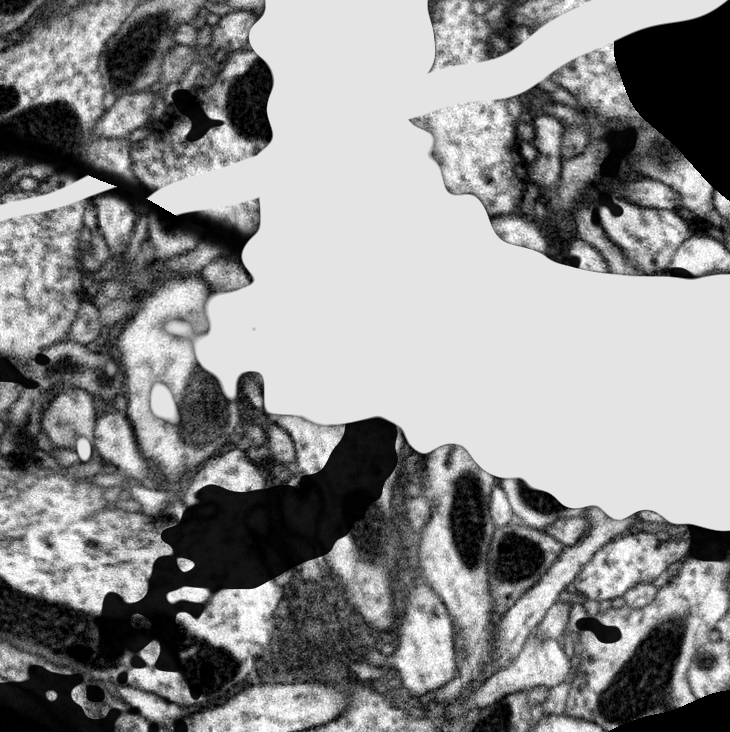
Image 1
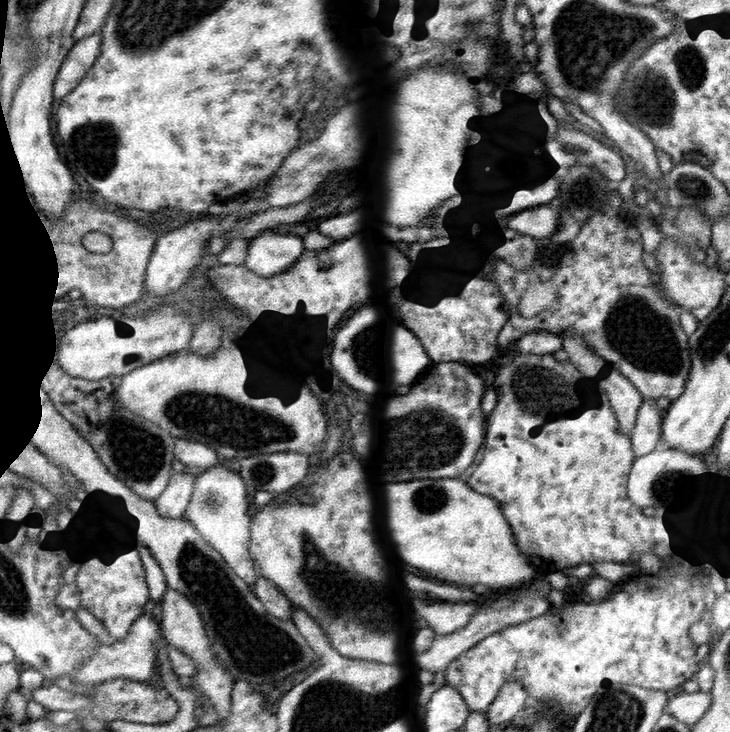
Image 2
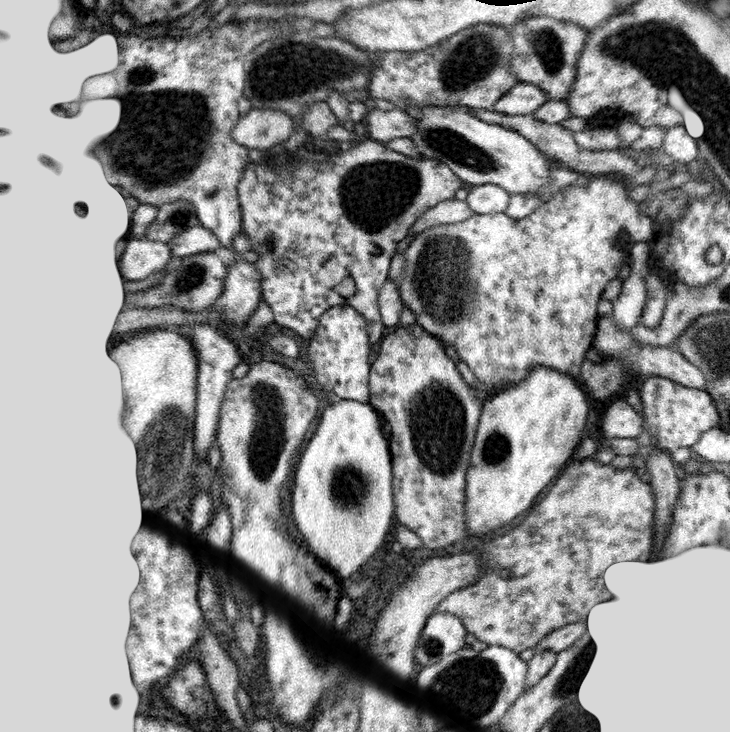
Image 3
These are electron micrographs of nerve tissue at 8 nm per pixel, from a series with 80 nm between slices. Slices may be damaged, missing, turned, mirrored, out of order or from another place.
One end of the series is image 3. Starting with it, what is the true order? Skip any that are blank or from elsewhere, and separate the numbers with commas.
3, 1, 2

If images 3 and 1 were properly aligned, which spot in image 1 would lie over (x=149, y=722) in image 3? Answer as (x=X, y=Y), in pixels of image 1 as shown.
(x=264, y=693)

